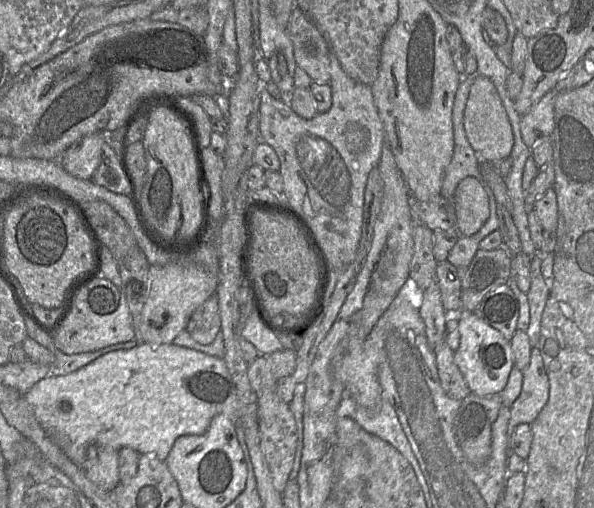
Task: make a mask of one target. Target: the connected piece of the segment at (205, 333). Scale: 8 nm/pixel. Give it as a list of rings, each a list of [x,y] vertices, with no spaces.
[[[216,294],[211,295],[191,315],[186,331],[194,341],[202,345],[211,344],[221,331],[221,318]]]

